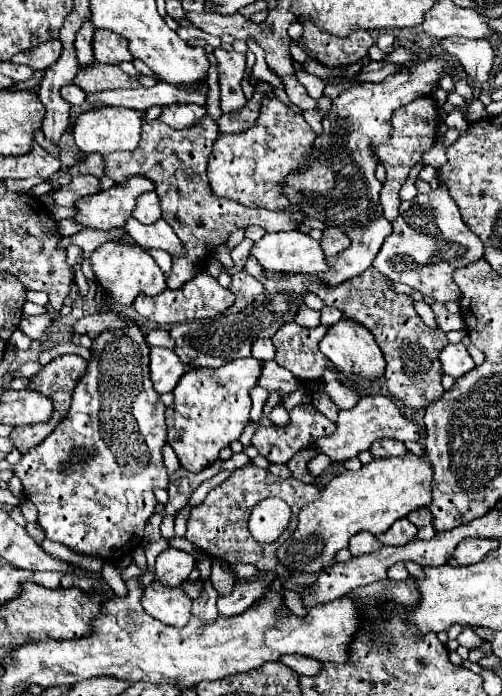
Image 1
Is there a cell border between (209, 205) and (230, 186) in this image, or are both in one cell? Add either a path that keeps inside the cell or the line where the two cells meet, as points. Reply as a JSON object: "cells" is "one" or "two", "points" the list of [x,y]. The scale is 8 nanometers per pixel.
{"cells":"two","points":[[212,152],[206,171],[211,192],[216,197],[223,196],[223,198],[233,199],[242,203],[242,205],[264,207]]}

